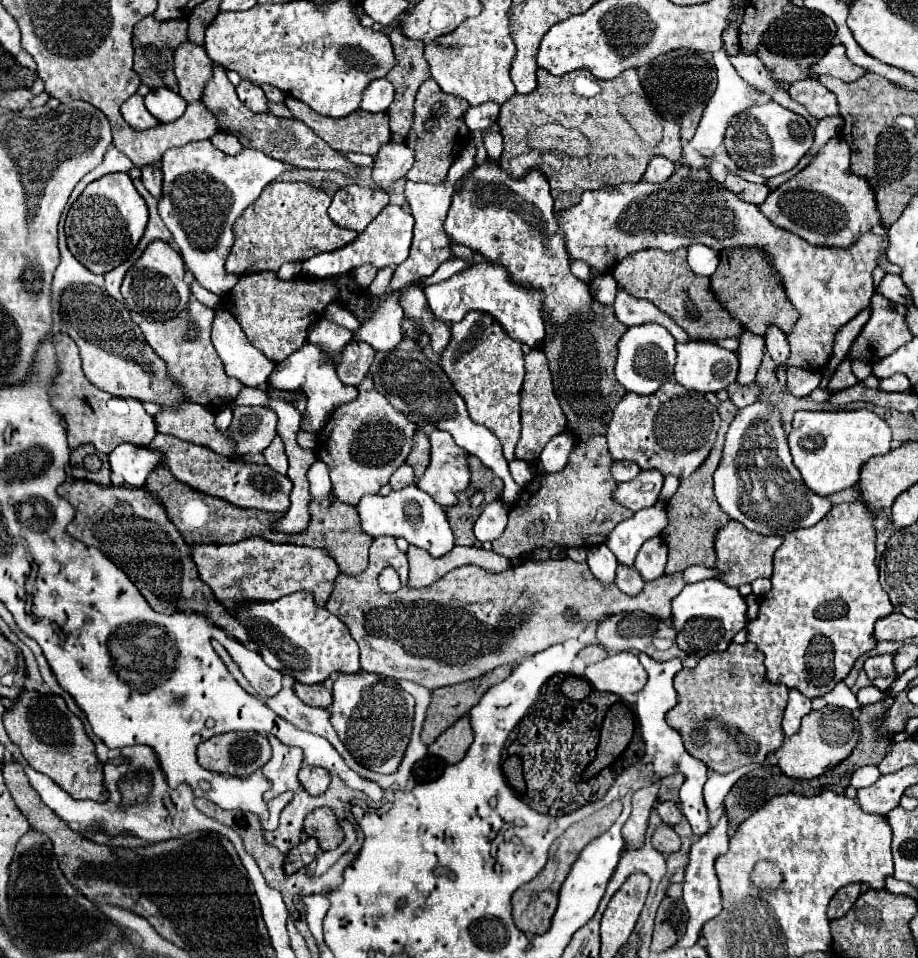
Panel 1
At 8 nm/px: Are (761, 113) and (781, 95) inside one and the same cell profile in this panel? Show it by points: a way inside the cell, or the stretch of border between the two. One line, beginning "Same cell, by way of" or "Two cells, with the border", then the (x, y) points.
Two cells, with the border (767, 98), (773, 99), (783, 108), (803, 116), (811, 125), (811, 128), (814, 129)

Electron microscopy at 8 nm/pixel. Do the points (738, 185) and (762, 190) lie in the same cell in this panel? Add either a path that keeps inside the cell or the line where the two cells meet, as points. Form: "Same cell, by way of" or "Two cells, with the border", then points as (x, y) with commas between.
Same cell, by way of (748, 186)

